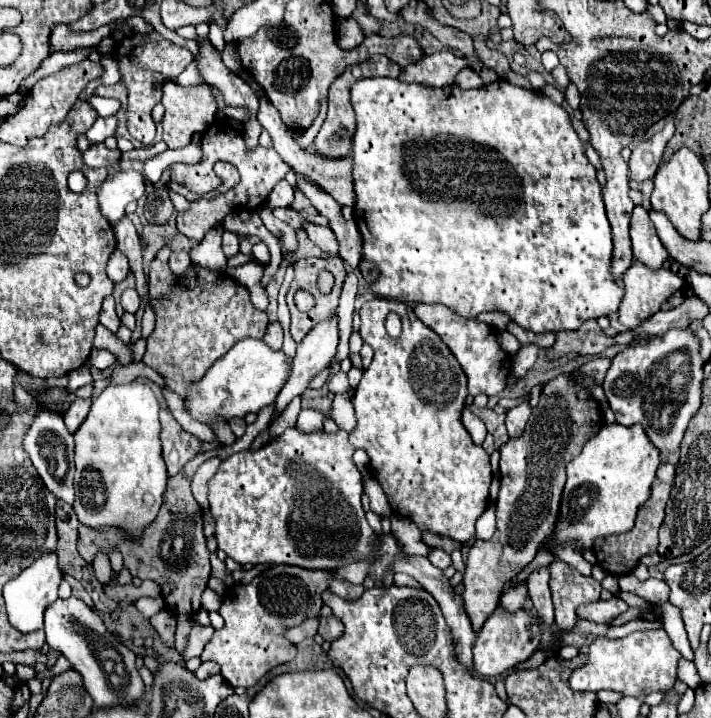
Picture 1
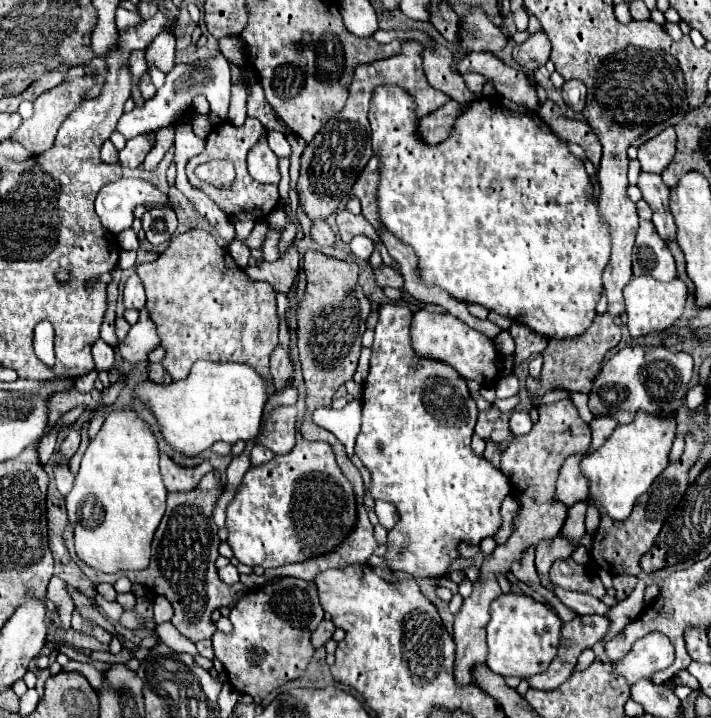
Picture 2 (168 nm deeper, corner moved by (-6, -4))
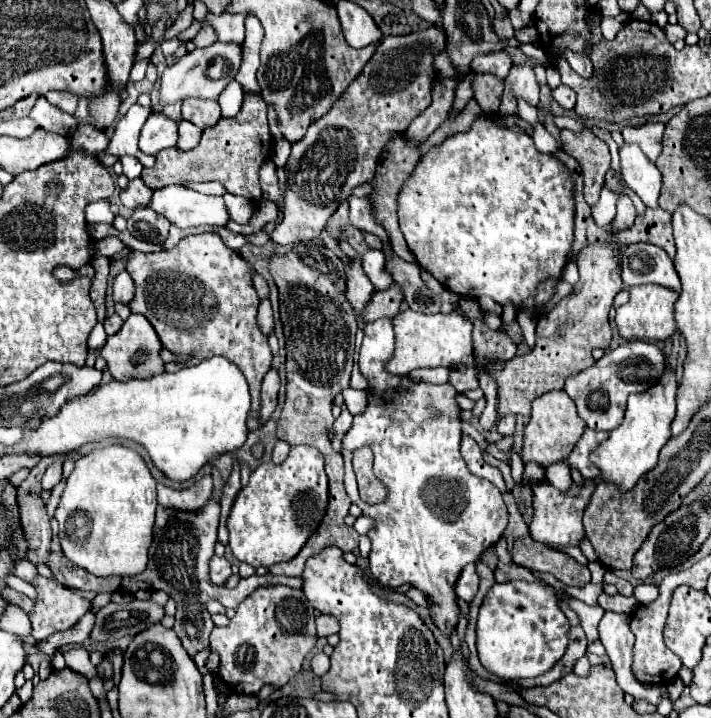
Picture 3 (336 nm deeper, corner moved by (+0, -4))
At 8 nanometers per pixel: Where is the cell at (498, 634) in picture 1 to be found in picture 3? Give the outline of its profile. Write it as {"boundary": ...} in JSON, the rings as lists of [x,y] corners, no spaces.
{"boundary":[[[512,580],[494,584],[480,606],[476,622],[476,648],[482,666],[504,678],[524,680],[548,672],[566,652],[570,622],[560,610],[560,600],[550,586]]]}

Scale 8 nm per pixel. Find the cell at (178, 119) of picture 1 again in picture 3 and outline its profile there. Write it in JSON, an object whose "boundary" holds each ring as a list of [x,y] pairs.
{"boundary":[[[140,178],[132,180],[128,184],[126,190],[120,192],[120,200],[126,208],[138,208],[138,206],[146,206],[150,202],[152,190],[148,186],[144,186],[144,182]]]}

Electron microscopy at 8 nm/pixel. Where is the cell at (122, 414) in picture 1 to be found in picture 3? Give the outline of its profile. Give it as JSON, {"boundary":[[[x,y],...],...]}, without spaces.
{"boundary":[[[114,444],[110,448],[94,450],[84,458],[76,460],[72,474],[66,480],[60,504],[54,518],[60,524],[60,544],[64,556],[96,576],[134,576],[142,572],[148,564],[148,548],[152,540],[156,512],[156,480],[152,478],[148,466],[130,448]]]}

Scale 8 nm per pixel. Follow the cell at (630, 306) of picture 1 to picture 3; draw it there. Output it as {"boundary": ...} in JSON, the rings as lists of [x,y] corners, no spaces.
{"boundary":[[[644,284],[644,286],[634,286],[630,288],[630,300],[628,304],[620,306],[616,310],[616,326],[618,334],[626,340],[668,340],[674,330],[674,304],[678,300],[678,292],[664,288],[664,286],[654,286],[654,284]]]}

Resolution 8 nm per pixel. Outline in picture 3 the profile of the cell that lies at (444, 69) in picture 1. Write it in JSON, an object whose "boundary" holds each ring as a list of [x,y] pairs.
{"boundary":[[[500,50],[500,52],[490,52],[490,54],[482,54],[482,56],[474,58],[470,68],[472,68],[472,72],[490,72],[498,78],[506,78],[512,64],[514,62],[506,54],[506,50]]]}

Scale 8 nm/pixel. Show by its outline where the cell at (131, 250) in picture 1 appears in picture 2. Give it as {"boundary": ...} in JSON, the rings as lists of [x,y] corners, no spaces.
{"boundary":[[[140,310],[138,322],[130,328],[126,340],[120,342],[118,352],[128,362],[148,362],[146,356],[160,344],[156,334],[156,324],[148,316],[148,310]]]}

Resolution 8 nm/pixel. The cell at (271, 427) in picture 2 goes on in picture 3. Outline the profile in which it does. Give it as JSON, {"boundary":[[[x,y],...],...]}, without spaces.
{"boundary":[[[204,232],[182,238],[172,250],[154,254],[130,252],[126,272],[136,284],[134,300],[130,300],[128,306],[132,312],[142,312],[148,318],[164,348],[194,358],[224,356],[242,370],[252,396],[252,412],[246,426],[248,430],[258,430],[260,384],[270,370],[272,352],[266,336],[256,324],[260,300],[252,286],[252,264],[224,246],[220,236]]]}

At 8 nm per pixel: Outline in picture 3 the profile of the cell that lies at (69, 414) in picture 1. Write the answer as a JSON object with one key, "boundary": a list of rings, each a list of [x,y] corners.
{"boundary":[[[56,462],[46,470],[46,474],[42,478],[42,490],[52,490],[60,482],[60,478],[62,478],[62,464]]]}

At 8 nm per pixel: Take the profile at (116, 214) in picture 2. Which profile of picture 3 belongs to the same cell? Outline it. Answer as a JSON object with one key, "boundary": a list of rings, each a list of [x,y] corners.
{"boundary":[[[98,200],[94,204],[86,206],[86,220],[88,222],[104,222],[104,224],[112,224],[114,222],[114,214],[110,210],[110,202],[108,200]]]}

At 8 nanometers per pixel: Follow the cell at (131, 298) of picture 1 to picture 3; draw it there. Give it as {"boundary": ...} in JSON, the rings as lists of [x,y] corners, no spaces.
{"boundary":[[[120,272],[116,278],[114,278],[114,302],[122,302],[122,304],[128,304],[134,296],[134,282],[132,278],[128,276],[128,272]]]}

